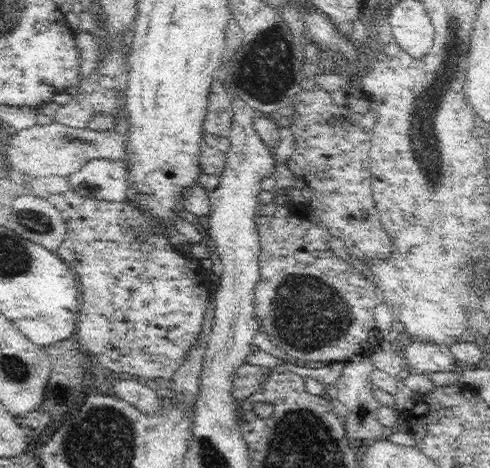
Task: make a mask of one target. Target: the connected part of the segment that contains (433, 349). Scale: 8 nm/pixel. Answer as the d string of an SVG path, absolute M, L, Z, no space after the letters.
M416 341L401 349L408 366L408 372L414 376L427 376L438 372L456 372L459 367L455 363L450 350L437 345Z

